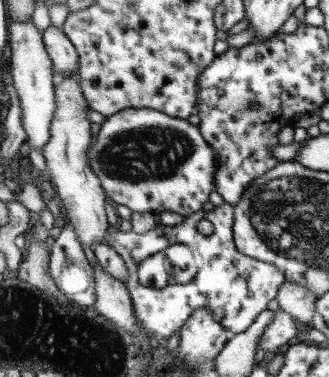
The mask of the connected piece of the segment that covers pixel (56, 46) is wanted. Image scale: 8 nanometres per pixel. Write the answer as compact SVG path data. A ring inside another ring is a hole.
M51 24L43 34L46 49L54 63L56 75L69 75L80 68L80 55L62 27Z

